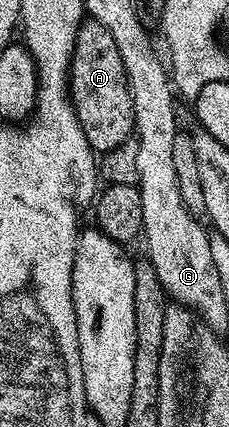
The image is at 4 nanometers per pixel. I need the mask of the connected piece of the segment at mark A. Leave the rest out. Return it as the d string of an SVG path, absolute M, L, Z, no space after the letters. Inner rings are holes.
M87 19L79 26L71 56L69 84L71 102L81 123L81 131L85 131L85 139L89 139L96 154L113 151L113 147L129 140L135 128L135 112L125 63L121 63L121 51L117 51L113 35L109 35L101 23Z

